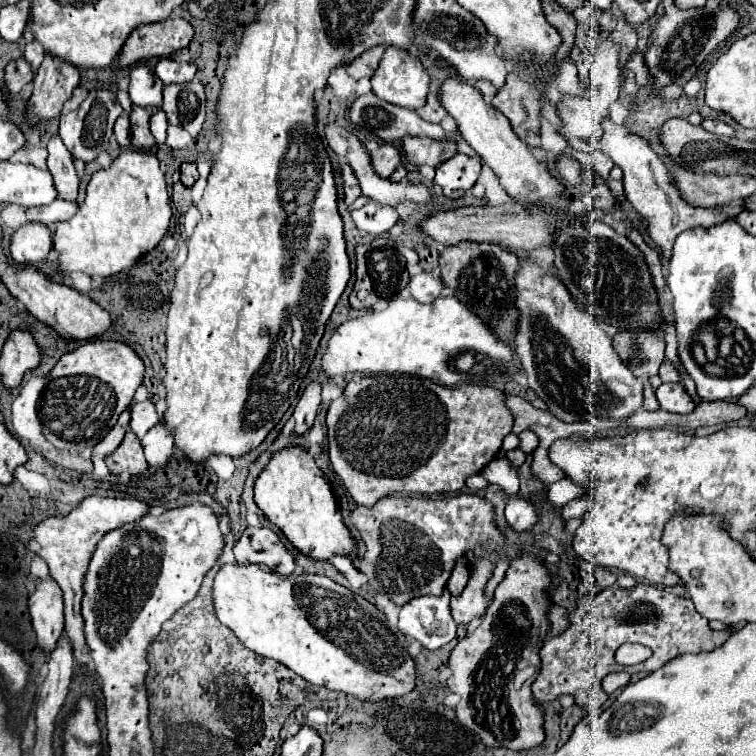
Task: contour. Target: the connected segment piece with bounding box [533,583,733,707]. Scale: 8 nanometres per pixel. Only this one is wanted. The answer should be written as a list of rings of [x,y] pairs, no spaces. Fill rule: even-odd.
[[[645,583],[635,589],[609,587],[595,597],[583,597],[569,619],[571,627],[559,637],[549,637],[541,647],[541,671],[533,683],[533,697],[539,705],[567,693],[575,697],[579,707],[601,707],[607,701],[607,693],[597,685],[601,685],[605,675],[613,671],[657,671],[683,653],[713,651],[733,633],[733,629],[713,631],[687,597],[677,597]],[[623,643],[649,645],[653,655],[639,665],[623,667],[615,661],[615,651]]]

